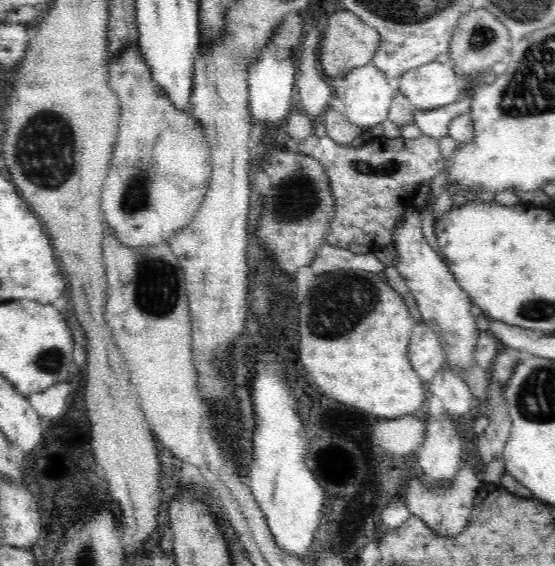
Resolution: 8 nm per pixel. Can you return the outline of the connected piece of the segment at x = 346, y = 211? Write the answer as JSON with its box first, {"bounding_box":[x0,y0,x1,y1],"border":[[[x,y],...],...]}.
{"bounding_box":[313,135,446,251],"border":[[[421,135],[415,139],[397,137],[392,139],[372,138],[360,147],[342,145],[331,137],[320,137],[313,142],[314,158],[324,168],[329,177],[332,193],[336,202],[335,216],[331,219],[326,242],[336,247],[347,248],[349,244],[363,244],[373,251],[381,249],[393,240],[392,232],[397,228],[397,222],[409,208],[414,207],[415,196],[419,186],[425,180],[435,178],[444,170],[446,159],[441,154],[439,139]]]}

